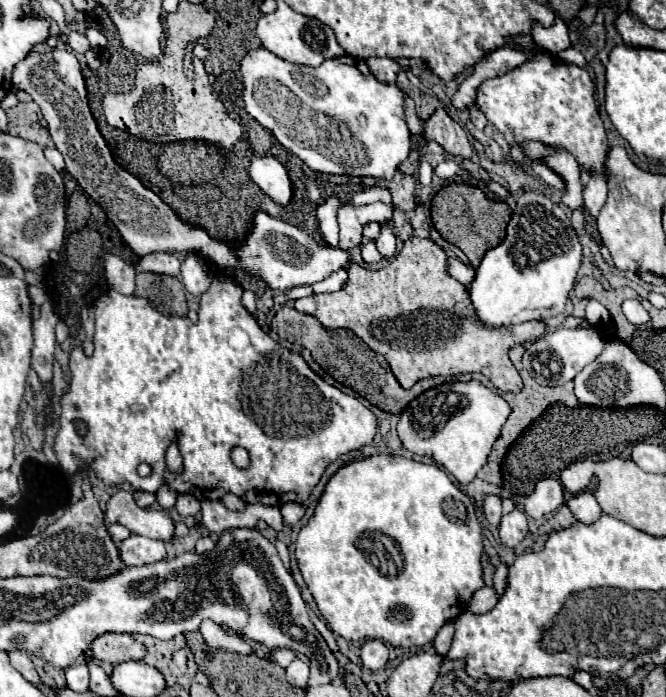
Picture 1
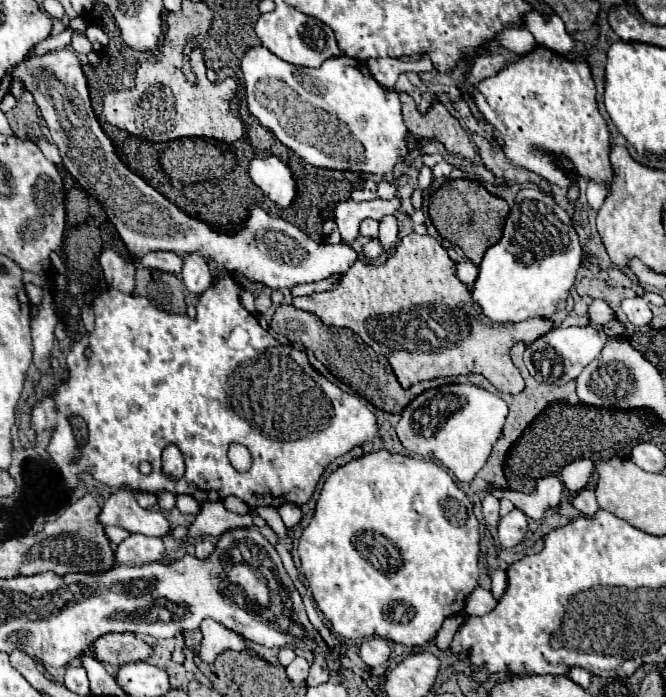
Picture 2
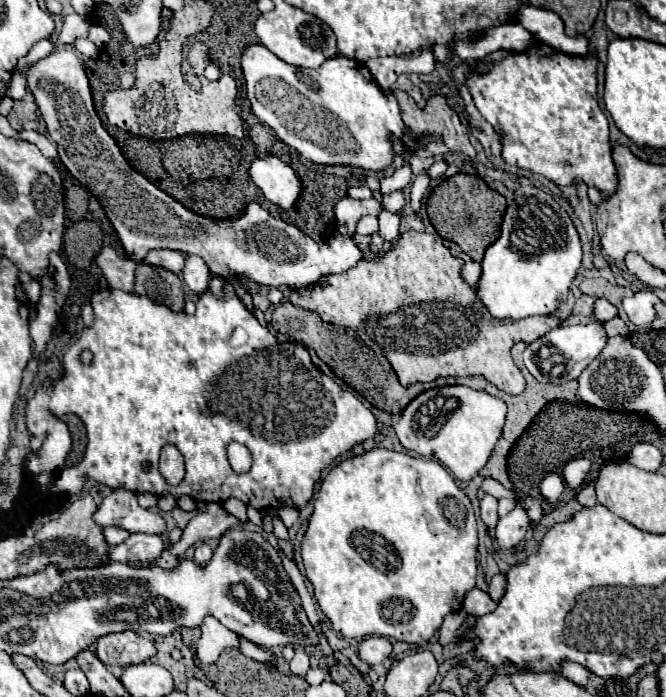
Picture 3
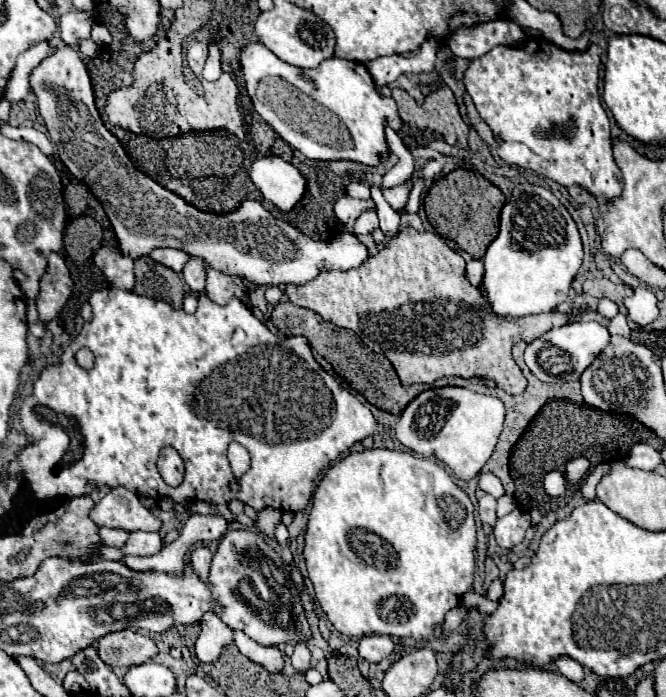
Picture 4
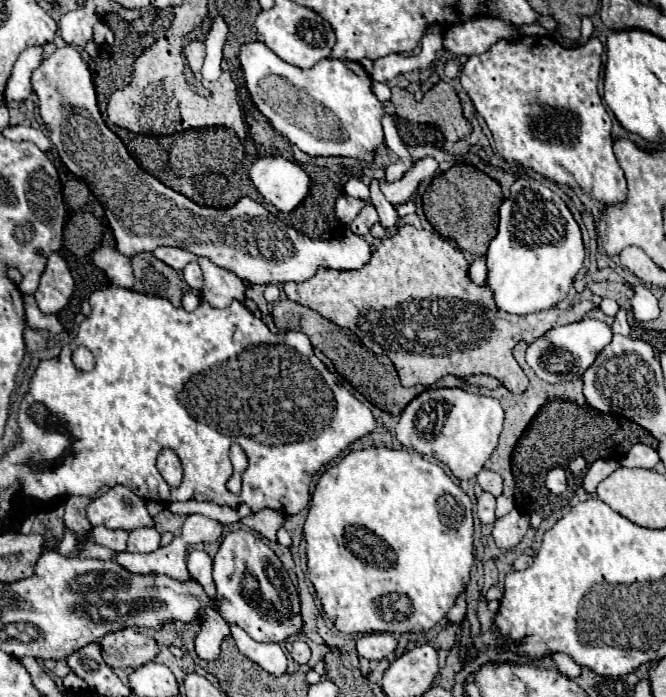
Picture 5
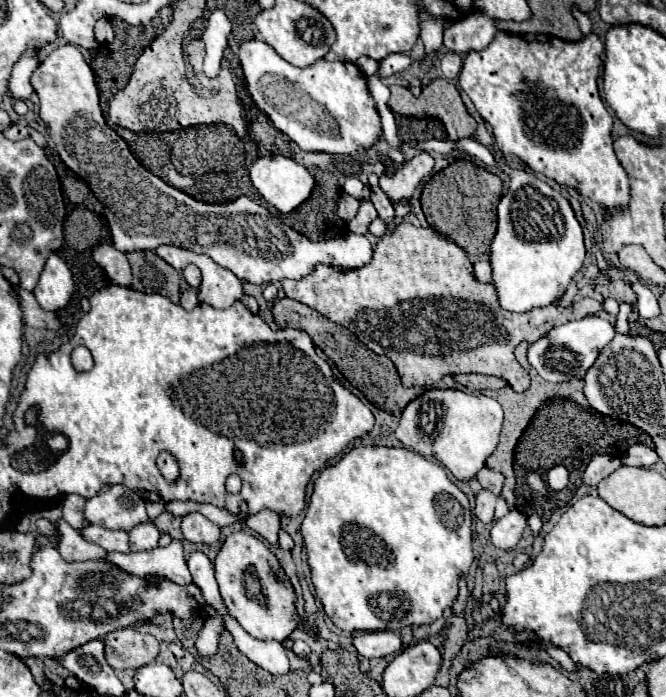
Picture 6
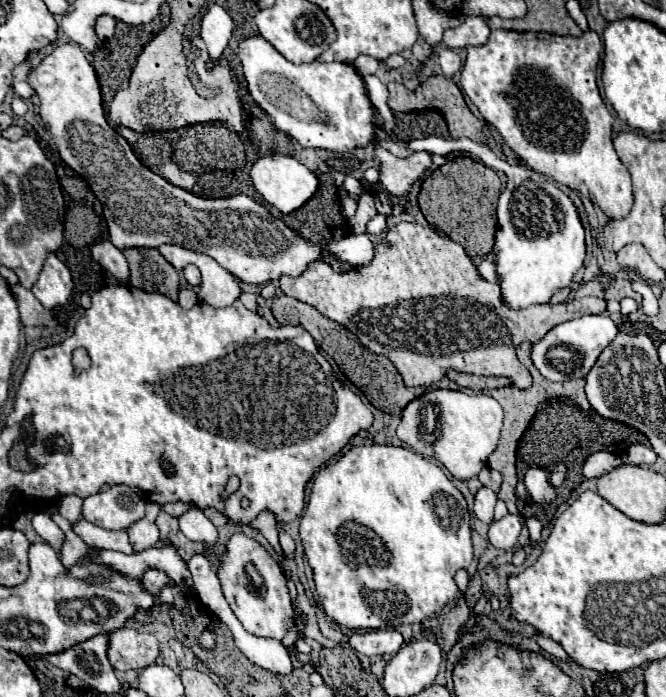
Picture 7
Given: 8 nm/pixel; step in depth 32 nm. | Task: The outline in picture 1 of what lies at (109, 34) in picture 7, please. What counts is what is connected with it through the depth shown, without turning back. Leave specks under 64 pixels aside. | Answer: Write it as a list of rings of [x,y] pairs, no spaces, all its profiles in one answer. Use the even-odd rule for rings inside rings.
[[[88,28],[86,38],[90,40],[90,46],[92,46],[94,52],[98,52],[98,50],[102,50],[106,46],[106,36],[100,30],[96,30],[96,28]]]

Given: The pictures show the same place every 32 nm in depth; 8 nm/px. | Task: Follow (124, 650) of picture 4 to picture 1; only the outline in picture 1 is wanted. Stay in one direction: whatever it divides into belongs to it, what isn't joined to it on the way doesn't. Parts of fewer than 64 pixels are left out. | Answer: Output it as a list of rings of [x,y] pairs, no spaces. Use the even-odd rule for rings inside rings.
[[[102,634],[92,642],[90,652],[96,660],[120,664],[128,660],[142,660],[146,648],[144,644],[136,642],[130,634]]]

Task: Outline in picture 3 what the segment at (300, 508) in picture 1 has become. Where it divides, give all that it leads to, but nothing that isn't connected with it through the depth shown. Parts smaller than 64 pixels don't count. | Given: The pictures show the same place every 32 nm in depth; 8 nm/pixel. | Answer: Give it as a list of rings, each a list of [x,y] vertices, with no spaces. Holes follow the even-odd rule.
[[[280,508],[278,514],[280,514],[282,522],[286,524],[286,528],[294,526],[294,522],[298,522],[298,516],[300,516],[300,512],[296,508]]]

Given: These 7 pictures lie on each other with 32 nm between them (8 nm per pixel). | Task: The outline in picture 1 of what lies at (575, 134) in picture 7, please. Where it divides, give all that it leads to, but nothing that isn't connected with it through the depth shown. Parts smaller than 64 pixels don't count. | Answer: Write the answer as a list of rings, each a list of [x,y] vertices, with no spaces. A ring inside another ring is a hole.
[[[542,52],[532,62],[526,62],[506,72],[504,76],[484,80],[478,86],[476,104],[512,146],[510,156],[516,162],[530,166],[550,188],[562,190],[564,182],[544,164],[528,160],[520,146],[522,142],[540,140],[554,148],[566,148],[574,154],[582,170],[600,170],[602,174],[606,174],[606,132],[596,108],[594,84],[584,68],[566,66],[562,62],[556,62],[550,52]]]

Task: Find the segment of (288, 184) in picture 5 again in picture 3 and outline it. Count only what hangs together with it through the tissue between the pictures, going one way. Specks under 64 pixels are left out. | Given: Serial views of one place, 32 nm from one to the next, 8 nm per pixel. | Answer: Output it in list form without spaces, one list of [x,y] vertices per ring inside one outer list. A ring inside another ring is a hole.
[[[276,156],[254,160],[248,172],[262,194],[284,210],[288,210],[300,196],[300,180],[296,172]]]

